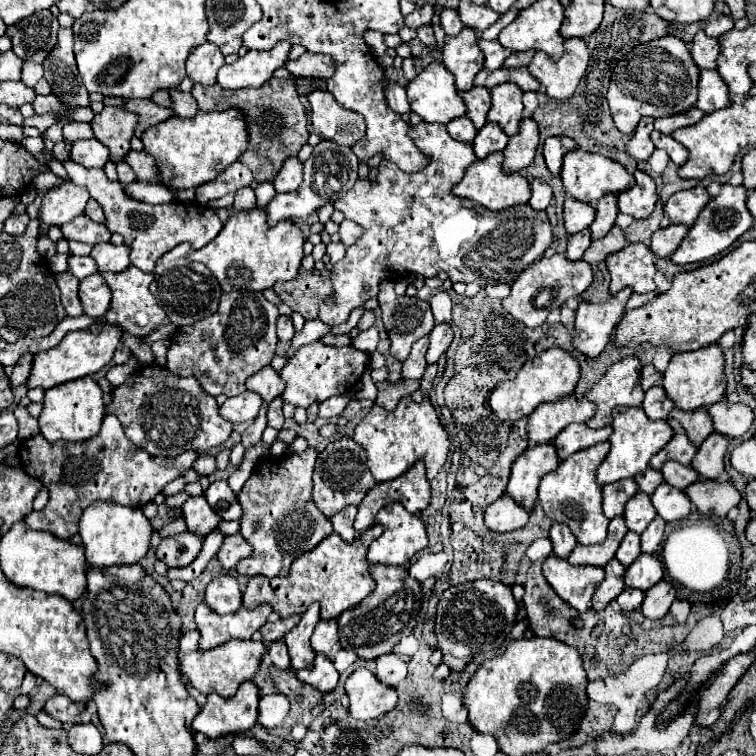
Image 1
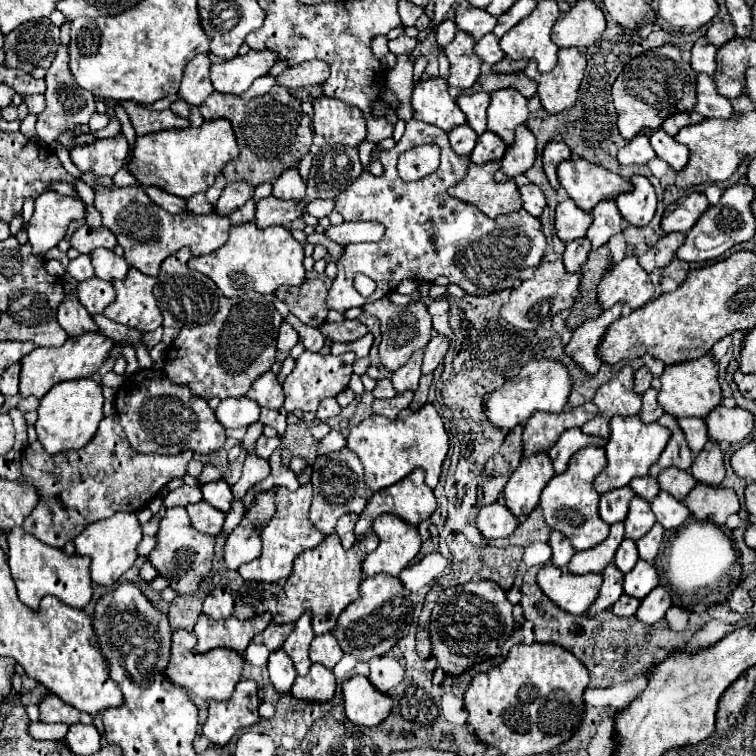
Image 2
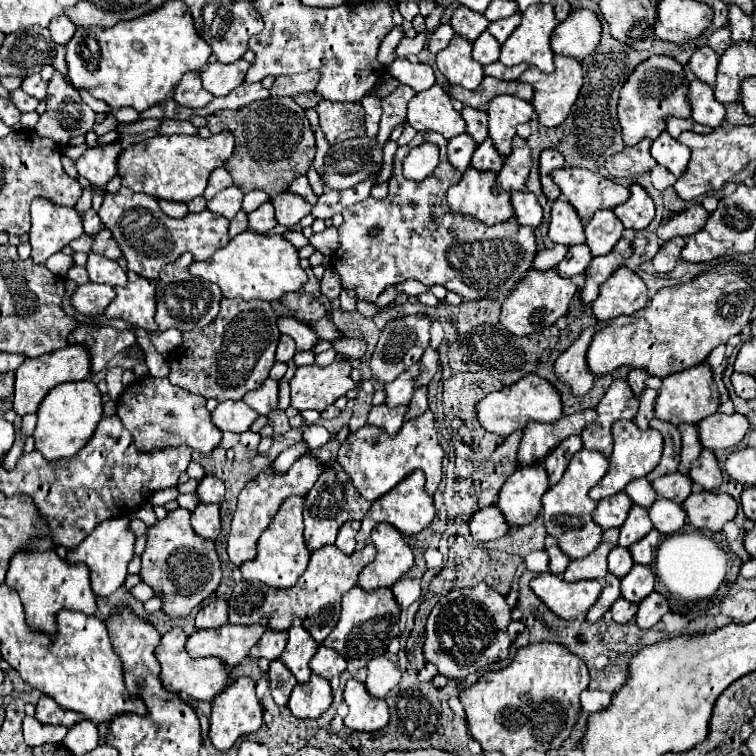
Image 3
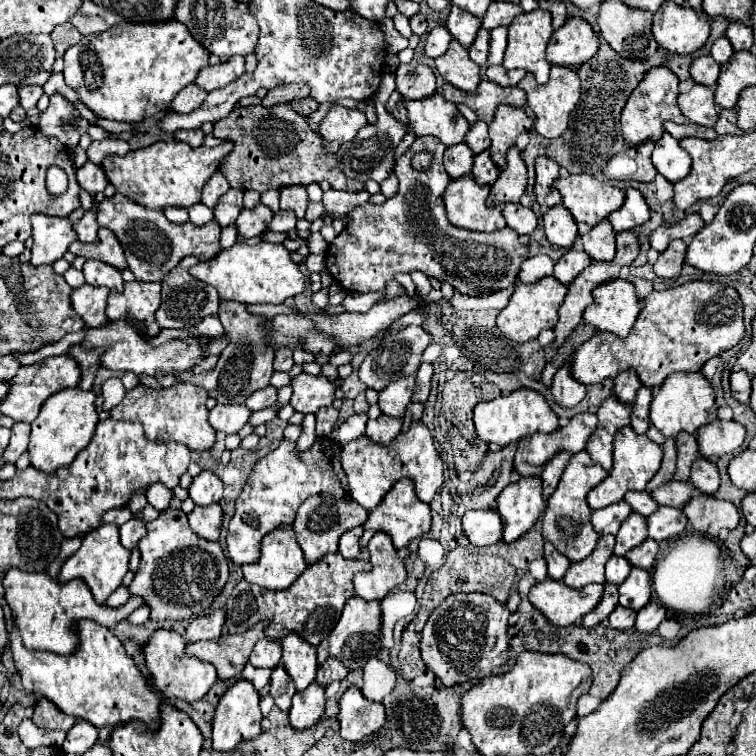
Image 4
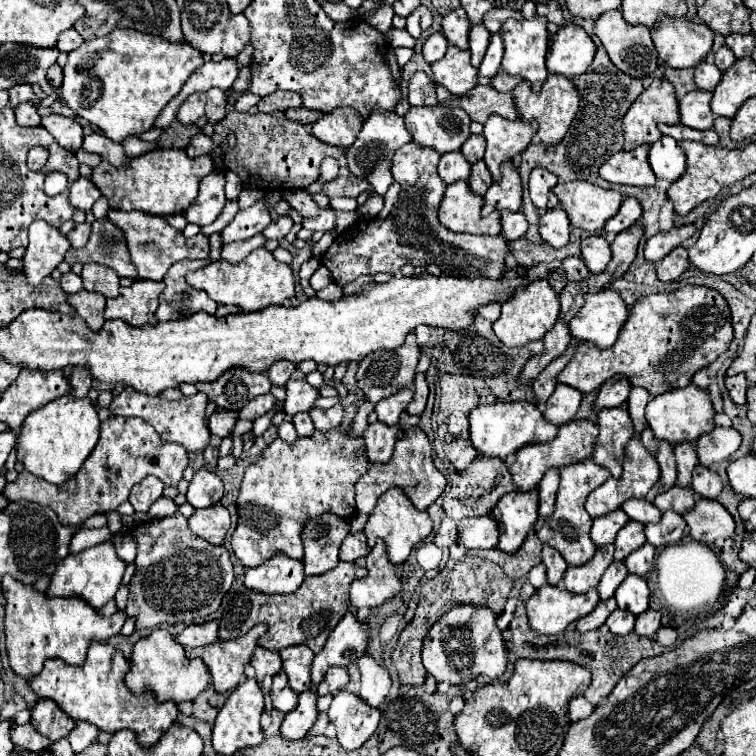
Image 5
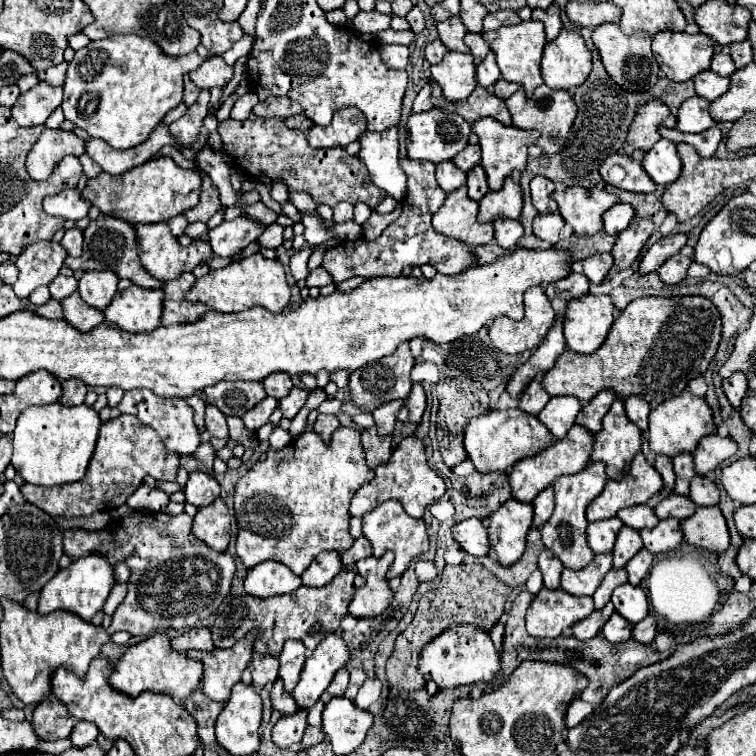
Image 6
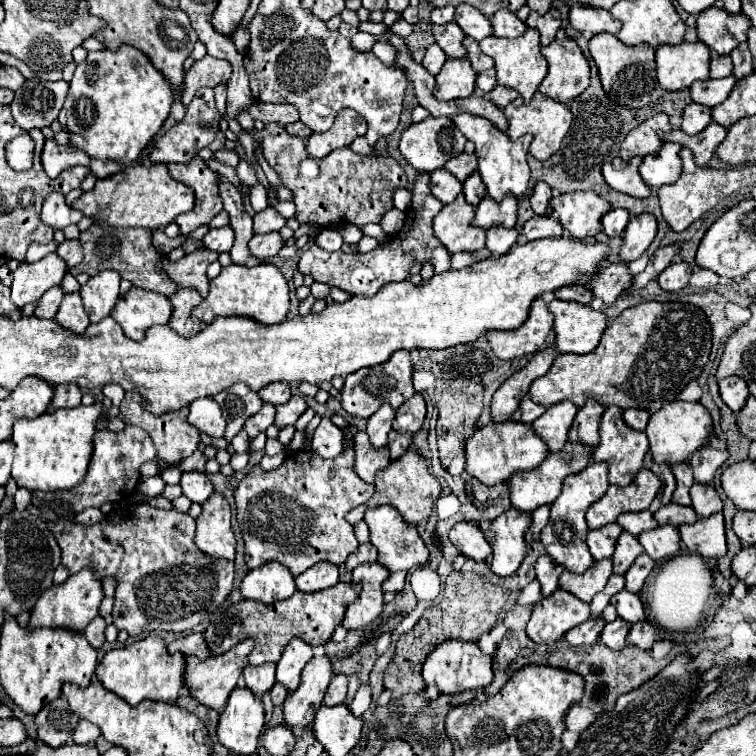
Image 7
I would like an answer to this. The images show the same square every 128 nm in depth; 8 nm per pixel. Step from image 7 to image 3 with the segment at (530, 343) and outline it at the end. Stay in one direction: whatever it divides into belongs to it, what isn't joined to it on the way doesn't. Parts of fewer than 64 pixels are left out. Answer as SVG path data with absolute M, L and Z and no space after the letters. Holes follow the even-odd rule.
M528 270L526 278L516 286L516 290L506 298L500 312L500 324L516 334L516 336L528 336L532 332L542 332L544 326L552 326L558 318L562 318L568 312L568 306L576 294L578 286L570 278L562 278L558 270Z

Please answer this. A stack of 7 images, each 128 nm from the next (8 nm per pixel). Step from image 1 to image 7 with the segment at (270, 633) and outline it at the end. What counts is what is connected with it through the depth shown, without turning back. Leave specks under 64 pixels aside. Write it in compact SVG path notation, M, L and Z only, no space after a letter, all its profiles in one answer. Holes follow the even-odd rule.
M266 662L266 664L262 664L262 666L246 666L246 668L244 668L246 686L248 686L256 696L262 696L264 692L268 692L268 690L276 684L274 672L276 672L276 664L274 664L274 662Z

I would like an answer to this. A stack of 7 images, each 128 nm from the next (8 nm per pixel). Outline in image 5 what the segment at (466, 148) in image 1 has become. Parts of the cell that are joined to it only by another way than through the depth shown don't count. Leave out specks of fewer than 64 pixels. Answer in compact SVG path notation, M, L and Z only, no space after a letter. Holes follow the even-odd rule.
M416 142L404 144L396 150L392 160L392 176L402 186L400 198L386 220L356 220L346 236L338 234L326 250L322 264L332 272L336 284L344 286L358 276L374 276L380 272L398 274L404 264L430 266L436 264L444 274L458 278L490 278L500 280L506 270L506 256L512 254L508 240L498 236L474 236L448 230L438 220L438 204L446 190L446 182L438 176L440 154L434 148L418 146Z

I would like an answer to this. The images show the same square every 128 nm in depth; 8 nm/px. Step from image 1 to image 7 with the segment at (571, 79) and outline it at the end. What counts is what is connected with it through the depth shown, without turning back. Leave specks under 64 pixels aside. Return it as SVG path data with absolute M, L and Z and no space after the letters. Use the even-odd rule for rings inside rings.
M540 92L534 94L534 98L530 100L530 104L524 104L522 98L518 96L516 100L512 100L506 108L504 108L504 114L508 118L508 136L510 138L520 138L524 134L532 134L534 140L530 144L530 154L536 158L536 160L548 160L562 144L566 132L570 130L570 124L572 124L572 112L566 108L566 104L560 104L548 96L542 96Z

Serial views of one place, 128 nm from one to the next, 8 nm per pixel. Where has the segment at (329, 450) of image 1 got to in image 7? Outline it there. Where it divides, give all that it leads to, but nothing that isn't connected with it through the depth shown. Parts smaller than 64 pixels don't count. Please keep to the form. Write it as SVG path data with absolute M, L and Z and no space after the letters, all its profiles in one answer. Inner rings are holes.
M322 560L296 578L296 588L302 592L318 592L334 586L336 582L338 582L338 566L328 560Z

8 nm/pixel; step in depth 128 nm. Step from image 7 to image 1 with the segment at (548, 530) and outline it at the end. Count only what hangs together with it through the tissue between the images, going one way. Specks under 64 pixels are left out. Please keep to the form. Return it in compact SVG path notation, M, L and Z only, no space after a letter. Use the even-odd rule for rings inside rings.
M600 442L596 446L584 448L566 460L560 462L560 466L546 474L540 480L538 488L538 500L546 512L546 516L554 522L568 524L572 532L576 534L580 544L598 544L606 538L608 532L608 518L602 512L602 488L596 482L596 470L602 464L610 450L610 442Z

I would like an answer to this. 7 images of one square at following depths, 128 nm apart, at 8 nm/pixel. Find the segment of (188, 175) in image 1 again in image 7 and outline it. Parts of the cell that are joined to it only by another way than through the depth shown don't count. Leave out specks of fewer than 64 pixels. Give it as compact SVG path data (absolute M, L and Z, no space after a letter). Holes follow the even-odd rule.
M134 164L126 166L122 172L102 178L90 192L84 192L74 204L84 216L94 218L94 222L104 222L122 228L146 228L156 230L176 220L178 214L194 208L194 192L190 186L176 182L166 164Z

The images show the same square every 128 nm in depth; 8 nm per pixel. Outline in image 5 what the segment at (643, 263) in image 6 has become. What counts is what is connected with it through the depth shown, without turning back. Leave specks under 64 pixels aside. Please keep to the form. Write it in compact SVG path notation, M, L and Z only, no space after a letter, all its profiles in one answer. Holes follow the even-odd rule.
M684 224L684 226L674 226L668 232L654 234L644 246L646 260L650 260L650 262L662 260L668 252L672 252L676 246L680 246L686 238L692 238L694 232L696 232L694 224Z

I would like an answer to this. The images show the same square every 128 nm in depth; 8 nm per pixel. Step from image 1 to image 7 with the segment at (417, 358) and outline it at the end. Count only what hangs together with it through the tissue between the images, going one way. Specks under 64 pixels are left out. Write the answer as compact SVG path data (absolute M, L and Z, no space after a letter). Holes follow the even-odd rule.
M384 404L378 408L378 412L374 412L370 418L368 418L368 436L370 436L370 442L376 446L376 448L382 448L388 444L388 434L392 430L392 420L394 420L394 408L390 408L390 404Z

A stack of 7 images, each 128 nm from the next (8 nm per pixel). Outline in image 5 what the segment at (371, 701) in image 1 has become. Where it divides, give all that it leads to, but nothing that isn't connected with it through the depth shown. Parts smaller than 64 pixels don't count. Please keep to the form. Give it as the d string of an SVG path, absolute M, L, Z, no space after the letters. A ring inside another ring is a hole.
M342 690L334 696L328 716L336 724L338 742L346 750L356 750L376 732L380 710L360 702L356 694Z

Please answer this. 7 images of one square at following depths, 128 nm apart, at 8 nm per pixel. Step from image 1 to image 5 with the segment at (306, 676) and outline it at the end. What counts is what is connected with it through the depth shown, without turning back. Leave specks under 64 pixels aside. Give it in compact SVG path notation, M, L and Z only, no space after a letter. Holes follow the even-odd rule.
M306 690L298 696L298 706L286 714L282 722L282 736L288 740L298 740L308 734L308 730L314 726L318 718L318 706L316 706L318 694L312 690Z

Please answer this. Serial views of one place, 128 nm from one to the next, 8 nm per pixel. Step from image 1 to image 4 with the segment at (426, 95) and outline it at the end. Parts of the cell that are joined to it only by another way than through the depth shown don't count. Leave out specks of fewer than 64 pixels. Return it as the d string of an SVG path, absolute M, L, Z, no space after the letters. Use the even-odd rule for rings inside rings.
M440 92L420 98L408 100L406 104L410 128L416 136L436 136L444 146L452 146L464 140L470 124L458 112L456 104L444 100Z

